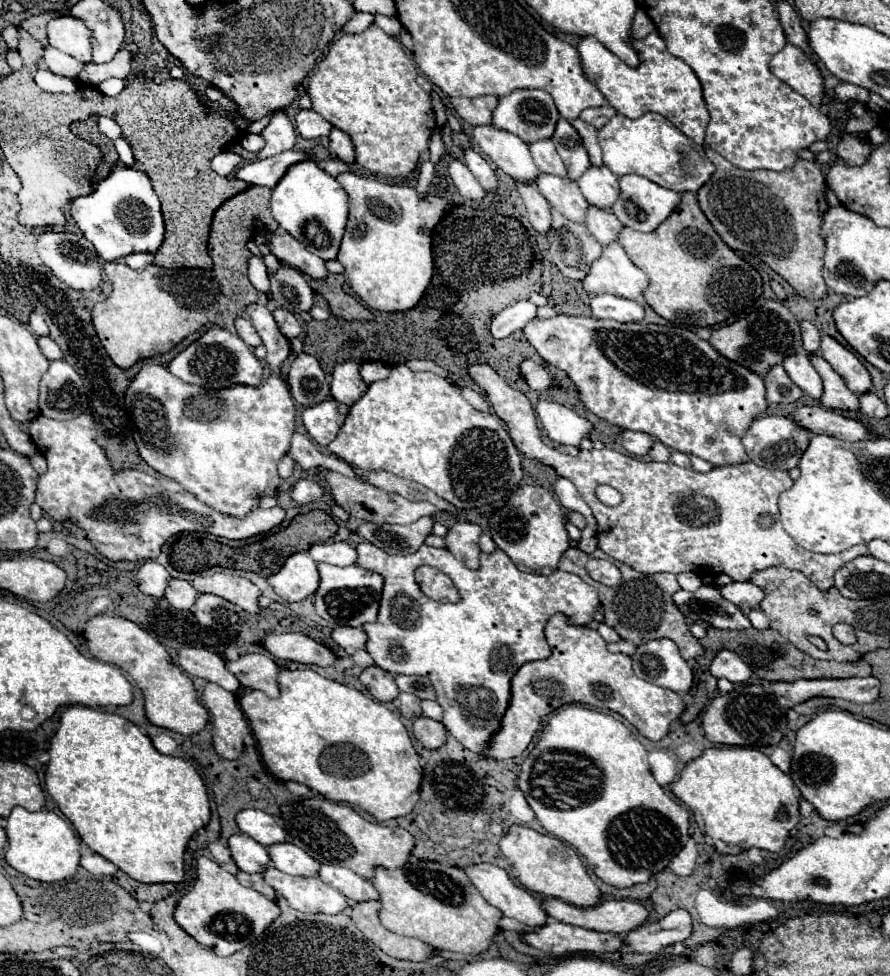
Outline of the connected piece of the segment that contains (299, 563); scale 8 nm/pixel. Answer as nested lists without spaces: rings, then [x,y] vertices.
[[[296,552],[286,560],[280,572],[268,578],[268,582],[286,602],[300,602],[314,596],[320,584],[320,574],[316,562],[306,552]]]

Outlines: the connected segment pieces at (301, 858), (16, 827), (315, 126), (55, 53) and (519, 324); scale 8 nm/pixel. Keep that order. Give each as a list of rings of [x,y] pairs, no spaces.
[[[292,842],[284,844],[272,844],[268,846],[268,854],[272,860],[272,866],[280,872],[286,872],[290,876],[318,876],[320,862],[316,862],[312,856],[308,856],[302,848],[294,846]]]
[[[16,806],[12,814],[6,818],[6,834],[8,834],[8,850],[6,862],[24,874],[26,878],[38,882],[58,882],[70,878],[80,862],[80,846],[76,830],[64,822],[54,812],[28,812],[26,808]]]
[[[298,110],[296,128],[298,128],[300,136],[308,138],[308,140],[328,136],[332,132],[332,124],[328,124],[328,120],[324,120],[314,110]]]
[[[46,48],[44,64],[46,64],[46,68],[50,72],[56,72],[60,76],[70,76],[70,78],[76,78],[80,74],[80,70],[82,70],[82,64],[78,60],[74,60],[68,54],[62,54],[56,48]]]
[[[522,300],[522,302],[516,302],[508,308],[504,308],[494,320],[492,320],[492,326],[490,326],[490,332],[494,338],[506,338],[510,336],[512,332],[516,330],[522,330],[524,324],[528,320],[536,318],[536,304],[528,302],[528,300]]]

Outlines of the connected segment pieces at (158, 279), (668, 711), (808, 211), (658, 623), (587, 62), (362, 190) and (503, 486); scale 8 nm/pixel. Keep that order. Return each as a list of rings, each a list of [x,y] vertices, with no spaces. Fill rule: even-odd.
[[[248,186],[244,192],[228,198],[214,212],[210,228],[210,236],[214,236],[214,270],[170,270],[156,264],[150,264],[144,270],[132,270],[124,262],[112,264],[114,274],[110,282],[114,292],[104,302],[94,306],[92,324],[102,346],[118,368],[128,370],[142,358],[154,358],[170,352],[186,336],[200,330],[208,322],[232,332],[236,316],[246,316],[248,304],[266,304],[266,294],[258,292],[246,276],[246,240],[256,234],[258,220],[268,224],[272,230],[278,226],[270,214],[270,190]]]
[[[554,614],[546,628],[552,656],[540,662],[524,664],[512,678],[512,700],[504,714],[500,732],[494,734],[488,754],[494,760],[506,760],[524,754],[536,736],[544,716],[572,702],[588,704],[596,710],[612,710],[624,716],[648,740],[660,740],[668,734],[670,724],[684,712],[686,704],[680,694],[650,684],[634,676],[630,656],[612,654],[598,630],[568,624],[566,614]]]
[[[706,148],[716,166],[712,178],[698,190],[698,202],[718,236],[738,252],[752,254],[778,272],[800,296],[820,300],[828,286],[822,278],[824,238],[820,232],[826,202],[826,180],[816,162],[798,160],[792,170],[740,170],[718,152]]]
[[[604,552],[598,558],[604,558],[604,560],[612,562],[614,566],[618,566],[618,570],[622,572],[622,580],[626,580],[626,582],[620,582],[616,588],[598,586],[596,582],[592,582],[592,586],[600,594],[600,602],[602,602],[604,616],[606,616],[604,622],[610,628],[614,628],[624,640],[628,640],[628,642],[632,642],[636,646],[640,646],[640,644],[644,644],[648,640],[656,640],[656,638],[670,638],[672,642],[676,642],[676,646],[680,648],[680,654],[686,660],[696,658],[696,656],[700,656],[704,652],[704,648],[692,636],[690,626],[686,624],[683,613],[670,602],[672,594],[682,588],[682,586],[676,588],[676,576],[674,574],[650,574],[650,576],[644,576],[644,574],[632,570],[630,566],[624,566],[622,562],[610,558]],[[638,580],[644,580],[644,582],[638,582]]]
[[[658,32],[648,34],[644,40],[634,40],[634,48],[640,56],[640,66],[630,68],[610,50],[606,50],[596,38],[586,36],[578,44],[582,66],[586,76],[600,88],[608,104],[616,108],[618,114],[628,118],[640,118],[646,112],[656,112],[668,118],[682,134],[686,134],[696,144],[704,144],[704,132],[710,122],[708,108],[704,104],[702,84],[694,70],[680,58],[666,50],[664,40]]]
[[[354,172],[338,174],[336,180],[350,196],[350,218],[340,244],[338,260],[346,268],[348,286],[368,306],[380,312],[404,312],[418,304],[432,278],[432,228],[452,204],[440,196],[420,200],[406,184],[385,184]]]
[[[404,364],[394,366],[388,378],[372,382],[366,394],[350,406],[338,436],[328,444],[328,450],[354,468],[386,470],[418,482],[462,510],[506,500],[522,482],[522,460],[508,436],[506,424],[494,414],[472,408],[470,402],[462,398],[460,390],[442,376],[434,372],[412,372]]]

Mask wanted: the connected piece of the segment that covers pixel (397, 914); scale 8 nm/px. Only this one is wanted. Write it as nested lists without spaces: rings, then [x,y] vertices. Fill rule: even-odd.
[[[408,862],[402,868],[388,870],[388,868],[376,868],[376,874],[372,878],[374,888],[380,892],[380,920],[382,924],[400,936],[420,938],[426,944],[430,944],[436,950],[452,950],[462,954],[482,954],[486,952],[494,936],[498,934],[498,922],[502,918],[502,912],[494,906],[490,906],[480,892],[476,892],[476,886],[468,880],[466,872],[452,864],[438,864],[438,862]]]

